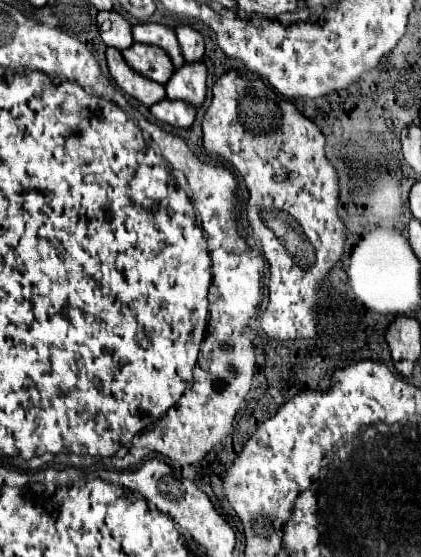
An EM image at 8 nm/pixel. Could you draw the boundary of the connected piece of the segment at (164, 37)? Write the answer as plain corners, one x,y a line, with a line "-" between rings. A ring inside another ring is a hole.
157,22
135,24
133,26
133,38
135,38
135,42
155,44
155,46
163,48
169,54
169,58
171,58
175,68
181,68
185,64
181,48
179,48
179,42
177,42
177,36
175,36
175,30
171,26
157,24

